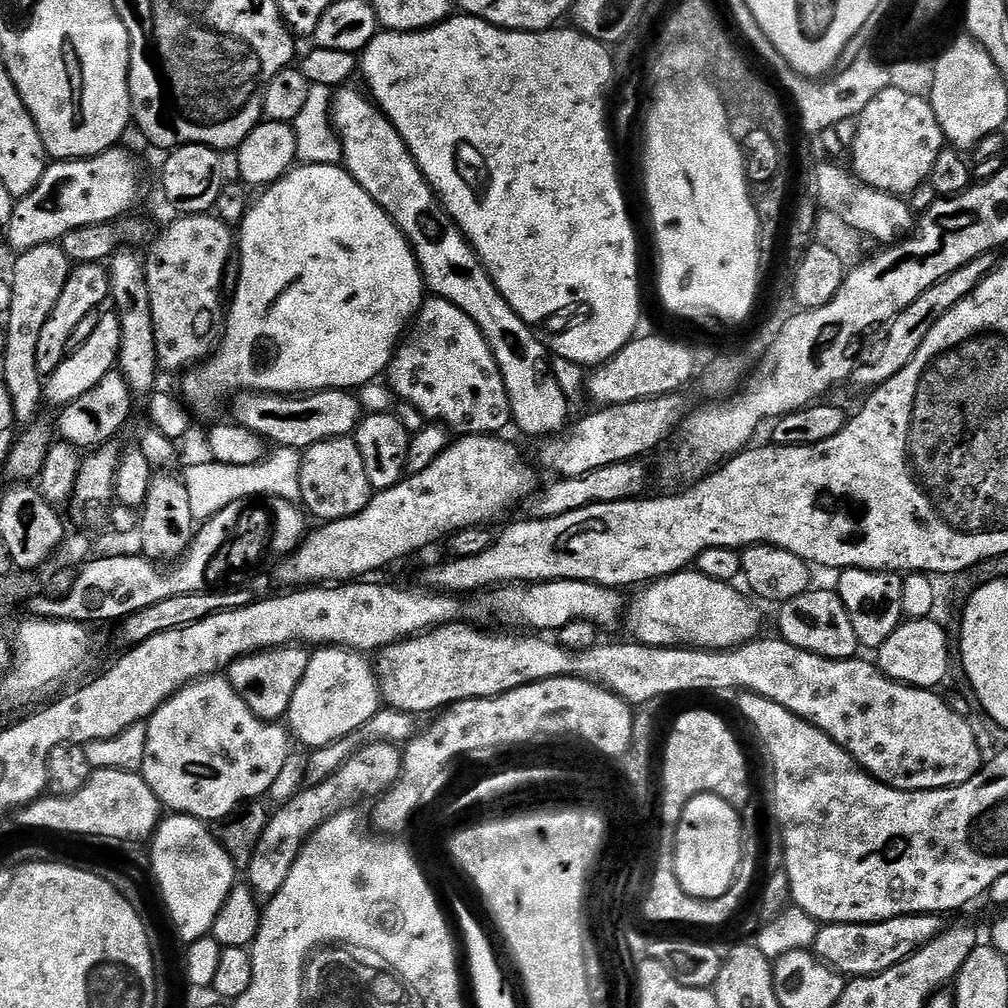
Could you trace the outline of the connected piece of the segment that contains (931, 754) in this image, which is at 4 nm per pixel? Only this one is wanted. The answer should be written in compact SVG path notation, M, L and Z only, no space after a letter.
M796 645L788 648L788 710L795 712L798 716L813 723L817 728L824 729L837 744L846 746L847 751L851 752L853 757L869 773L881 774L880 772L889 772L892 776L913 776L916 780L921 780L921 785L930 788L951 788L954 784L965 784L970 777L976 775L982 767L980 760L980 744L976 741L976 732L972 729L972 724L964 716L959 716L942 697L939 691L930 688L917 688L915 684L905 684L902 680L893 680L875 663L861 658L847 658L836 660L833 656L820 656L817 652L811 652L806 648L799 648Z

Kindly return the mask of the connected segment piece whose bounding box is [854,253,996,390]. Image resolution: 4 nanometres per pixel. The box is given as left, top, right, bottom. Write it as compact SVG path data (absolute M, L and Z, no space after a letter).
M984 253L970 263L966 263L964 267L952 272L944 280L931 287L930 290L922 293L918 299L910 306L903 309L899 315L893 317L888 332L888 341L884 344L884 349L880 352L880 357L873 364L864 364L855 369L854 380L860 384L865 384L868 390L876 387L878 384L884 384L890 378L894 378L894 374L898 374L898 370L902 370L914 358L914 354L922 346L922 342L926 338L926 334L930 329L950 311L960 300L964 300L969 296L977 286L992 272L996 265L996 260L991 253Z

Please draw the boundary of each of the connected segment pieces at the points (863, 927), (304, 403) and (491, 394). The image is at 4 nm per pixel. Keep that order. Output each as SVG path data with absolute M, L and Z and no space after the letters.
M913 914L894 916L890 920L878 920L871 924L828 922L817 931L814 948L821 957L837 966L843 973L872 976L875 972L894 966L899 960L905 960L917 948L923 948L925 944L929 944L942 930L940 920L941 917L936 914Z
M323 388L321 392L305 392L303 394L285 394L283 392L253 392L249 390L243 393L243 395L239 397L239 400L240 405L237 406L236 416L234 416L235 423L239 424L241 428L249 428L250 430L254 430L269 441L274 440L278 446L295 448L297 450L309 448L310 446L314 446L323 440L335 440L338 436L352 436L362 419L362 404L358 399L357 393L352 390L345 390L342 388Z
M432 298L420 309L406 339L397 347L396 355L388 365L386 380L399 399L401 396L402 399L409 400L429 416L429 421L443 422L448 426L452 426L452 423L469 424L472 427L469 429L480 434L496 434L504 430L500 428L513 423L512 403L488 337L471 312L464 312L449 300Z

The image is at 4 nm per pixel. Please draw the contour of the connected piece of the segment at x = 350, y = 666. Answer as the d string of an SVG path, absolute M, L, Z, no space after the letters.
M320 646L308 657L306 674L302 674L302 682L298 682L298 690L292 699L294 716L300 719L300 729L294 732L304 744L309 744L309 749L315 750L326 747L336 740L346 738L352 731L358 731L364 723L370 722L376 712L382 708L382 680L372 669L372 664L367 660L363 651L349 646Z

